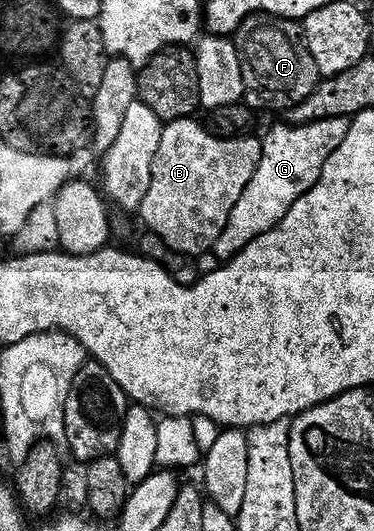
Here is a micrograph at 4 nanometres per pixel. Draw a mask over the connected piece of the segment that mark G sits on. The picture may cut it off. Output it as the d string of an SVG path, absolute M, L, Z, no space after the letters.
M335 117L305 124L282 123L273 126L262 138L259 167L243 191L214 252L221 261L239 254L259 235L278 225L287 211L318 182L331 155L339 149L350 131L351 119Z

